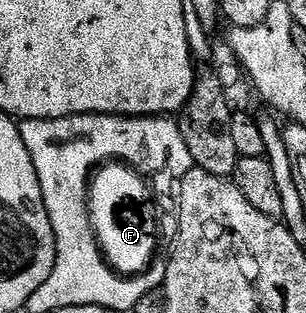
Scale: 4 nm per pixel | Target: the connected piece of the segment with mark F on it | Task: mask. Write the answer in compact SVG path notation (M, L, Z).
M97 158L90 165L90 177L84 181L84 219L88 219L88 231L94 236L99 264L105 266L108 275L117 281L133 280L136 275L148 270L156 251L156 207L152 204L152 195L144 184L144 175L132 171L126 165L110 165L110 161Z

